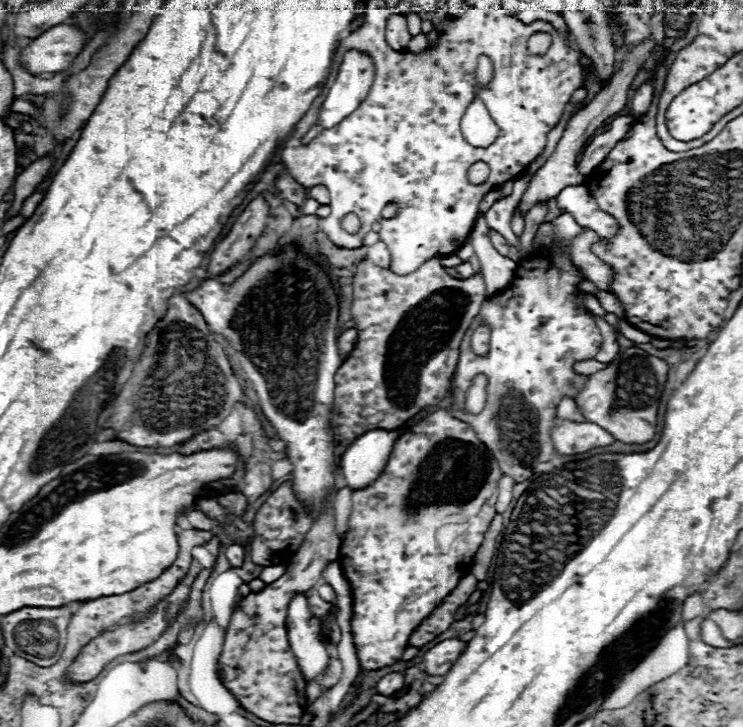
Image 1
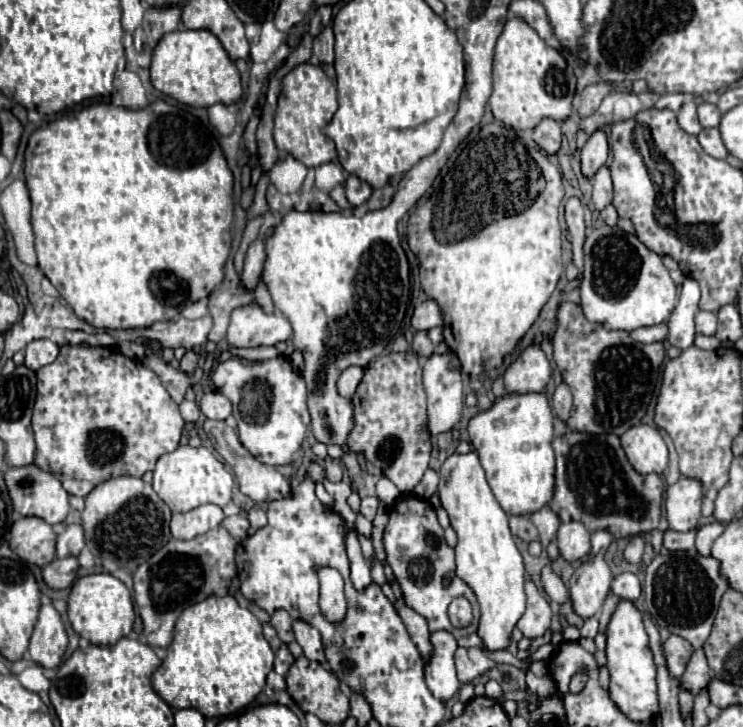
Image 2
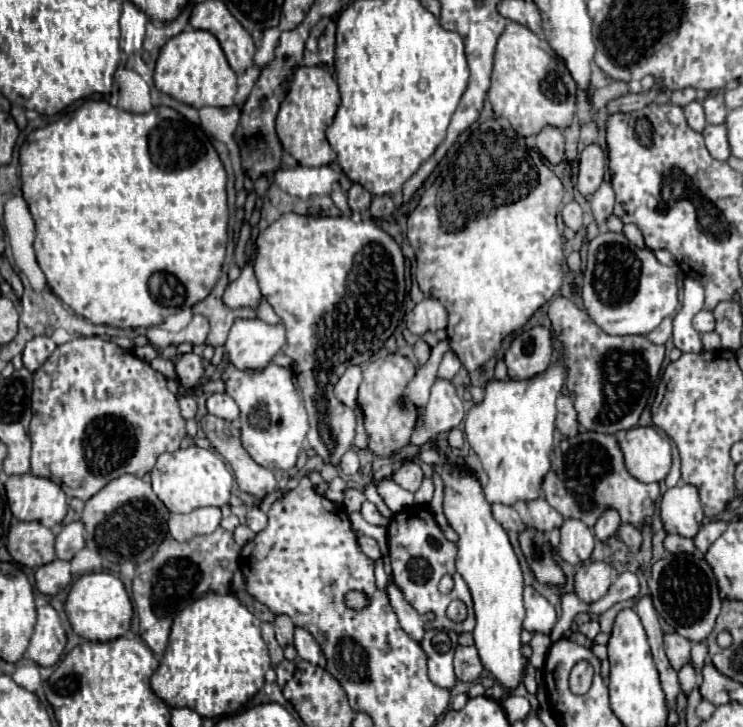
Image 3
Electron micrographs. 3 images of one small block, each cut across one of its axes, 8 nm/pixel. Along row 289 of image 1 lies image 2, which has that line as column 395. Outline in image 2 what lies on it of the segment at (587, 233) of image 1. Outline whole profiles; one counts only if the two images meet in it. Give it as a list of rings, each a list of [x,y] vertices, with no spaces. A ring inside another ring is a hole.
[[[398,598],[398,600],[394,602],[394,608],[398,610],[398,614],[400,614],[400,618],[402,618],[402,622],[404,622],[404,626],[406,626],[406,630],[408,630],[410,638],[412,638],[412,642],[418,646],[420,654],[424,656],[424,660],[428,660],[428,658],[430,658],[430,630],[428,630],[426,620],[424,620],[420,614],[416,614],[416,612],[404,602],[404,598]]]

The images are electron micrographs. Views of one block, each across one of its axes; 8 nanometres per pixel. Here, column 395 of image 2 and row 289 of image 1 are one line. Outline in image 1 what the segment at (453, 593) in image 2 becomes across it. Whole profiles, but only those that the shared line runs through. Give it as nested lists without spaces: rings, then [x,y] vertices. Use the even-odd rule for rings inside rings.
[[[534,254],[526,258],[518,266],[510,286],[482,302],[480,314],[470,324],[460,346],[456,376],[452,378],[454,416],[476,430],[478,438],[500,462],[502,472],[516,482],[530,478],[540,462],[550,460],[554,446],[548,430],[554,426],[554,406],[566,394],[574,398],[586,380],[572,370],[572,364],[594,358],[602,344],[602,334],[590,314],[578,310],[582,304],[574,294],[574,282],[580,278],[584,276],[572,268],[564,254]],[[480,322],[488,322],[492,330],[490,352],[486,356],[476,356],[470,348],[470,334]],[[478,374],[488,378],[488,396],[484,410],[470,414],[464,402],[472,378]],[[522,396],[524,408],[520,410]]]

